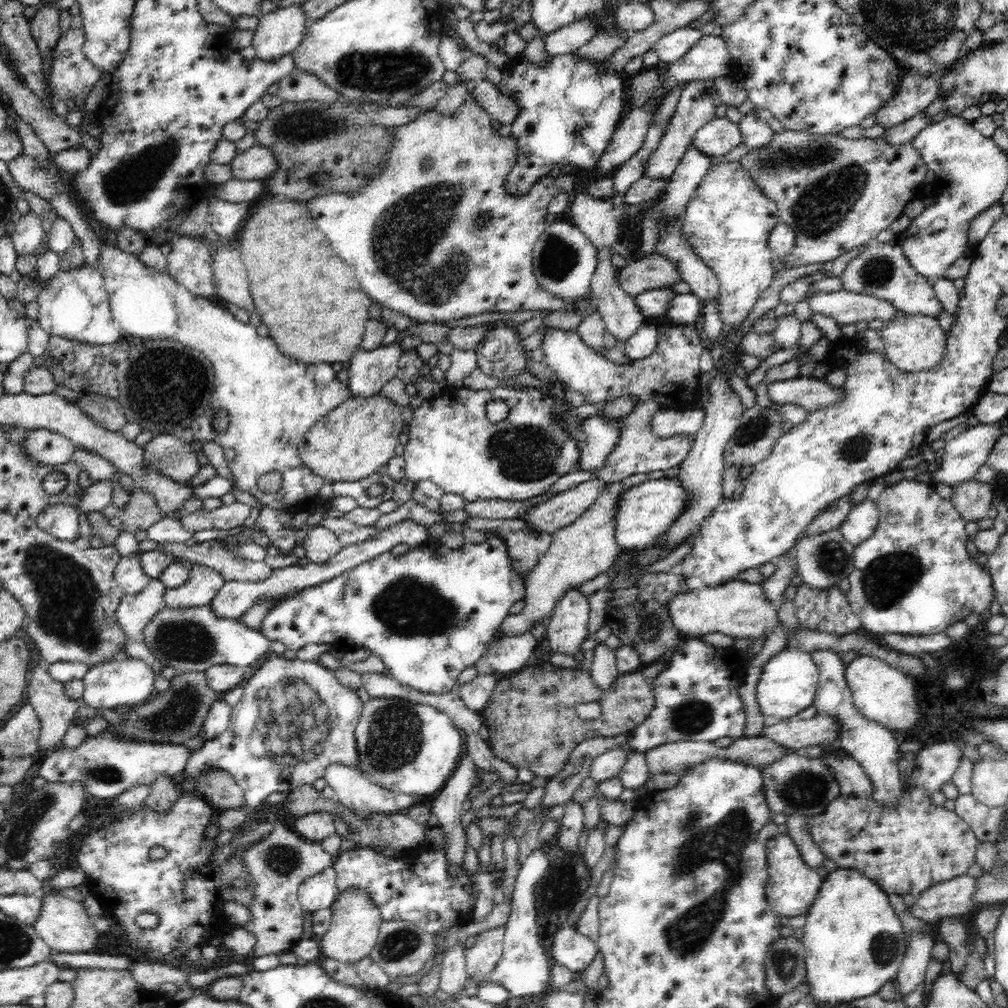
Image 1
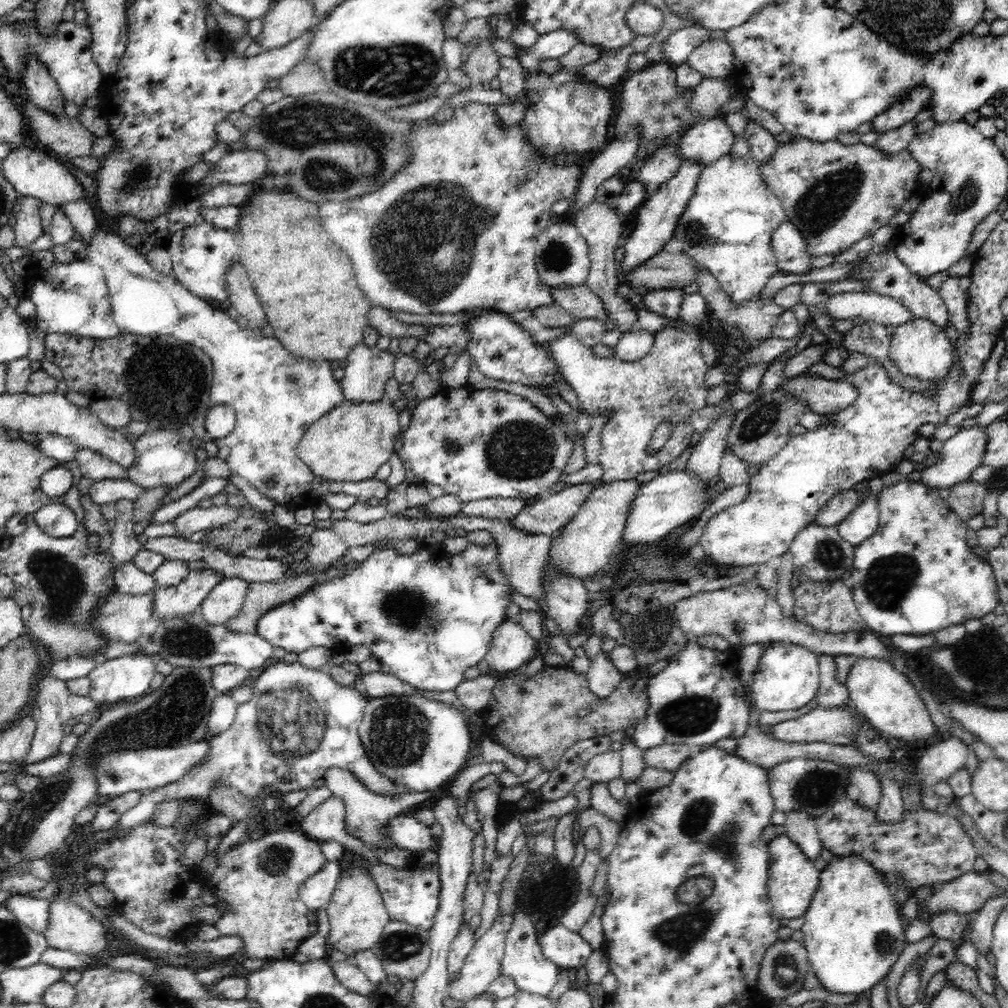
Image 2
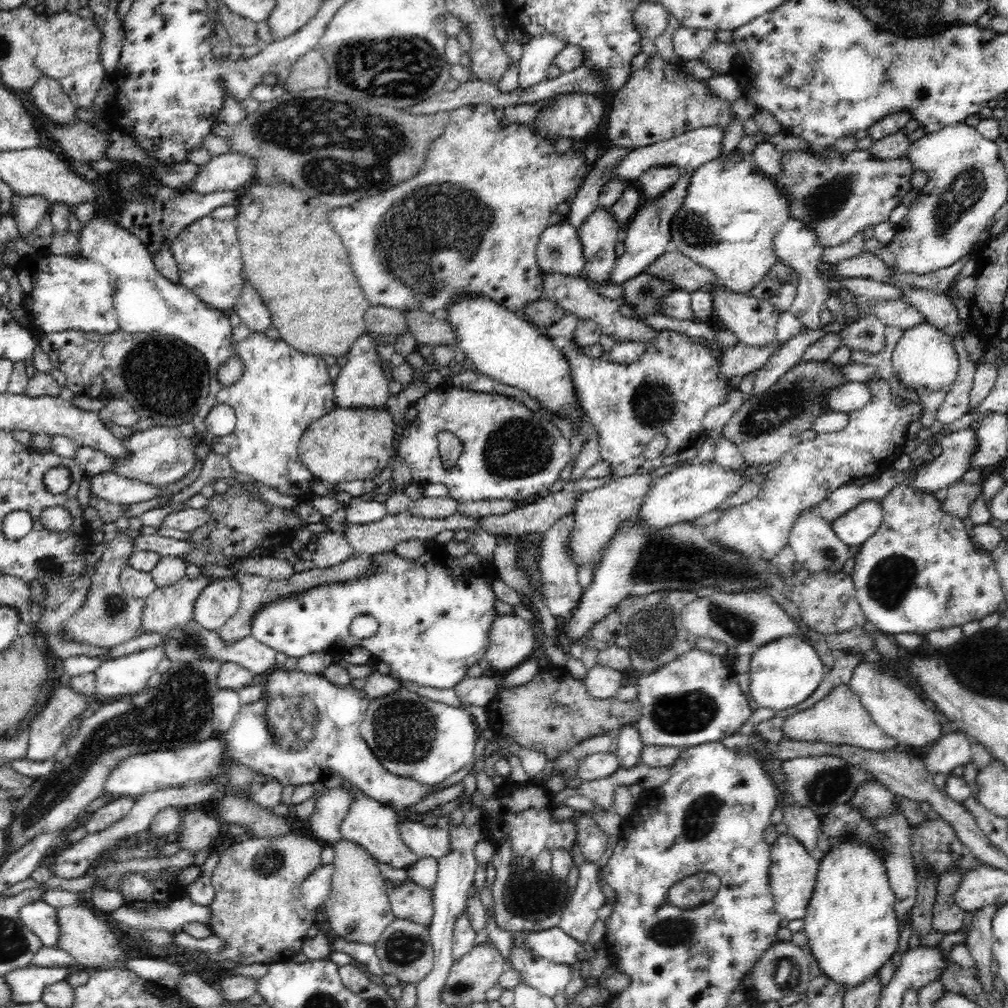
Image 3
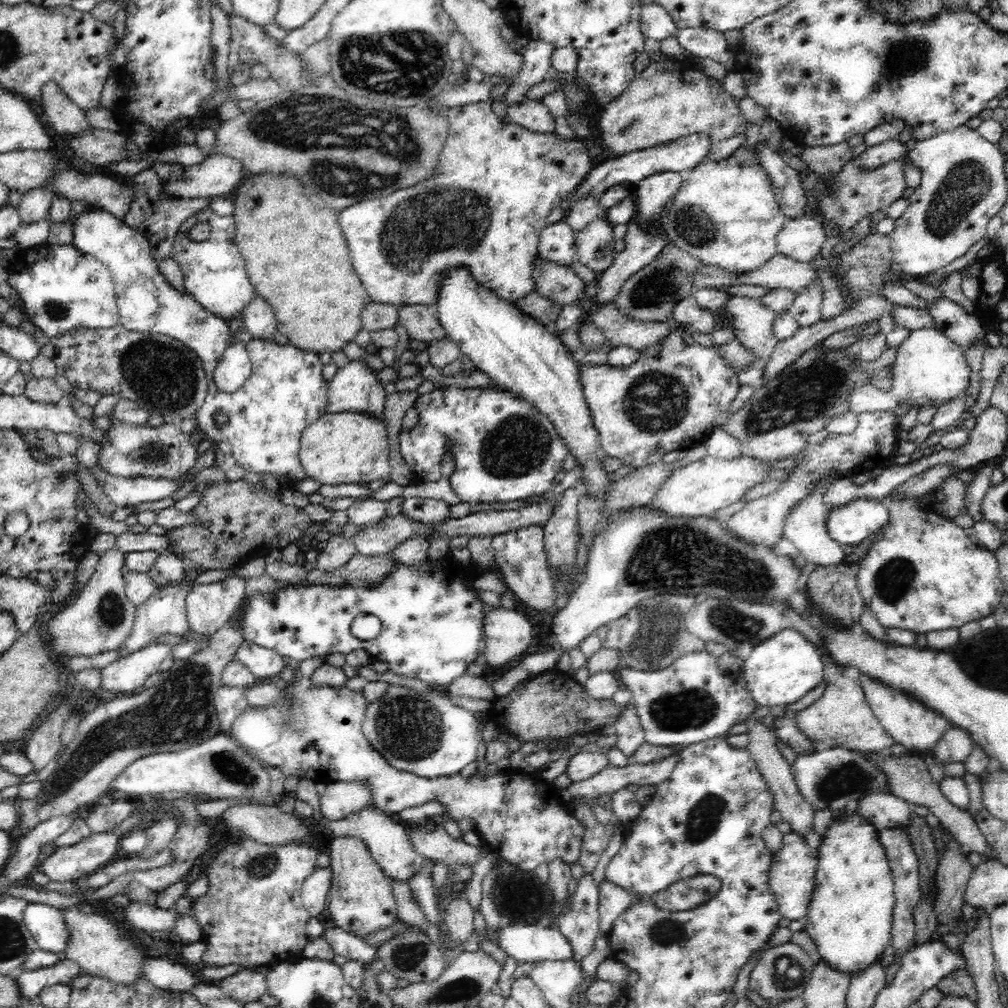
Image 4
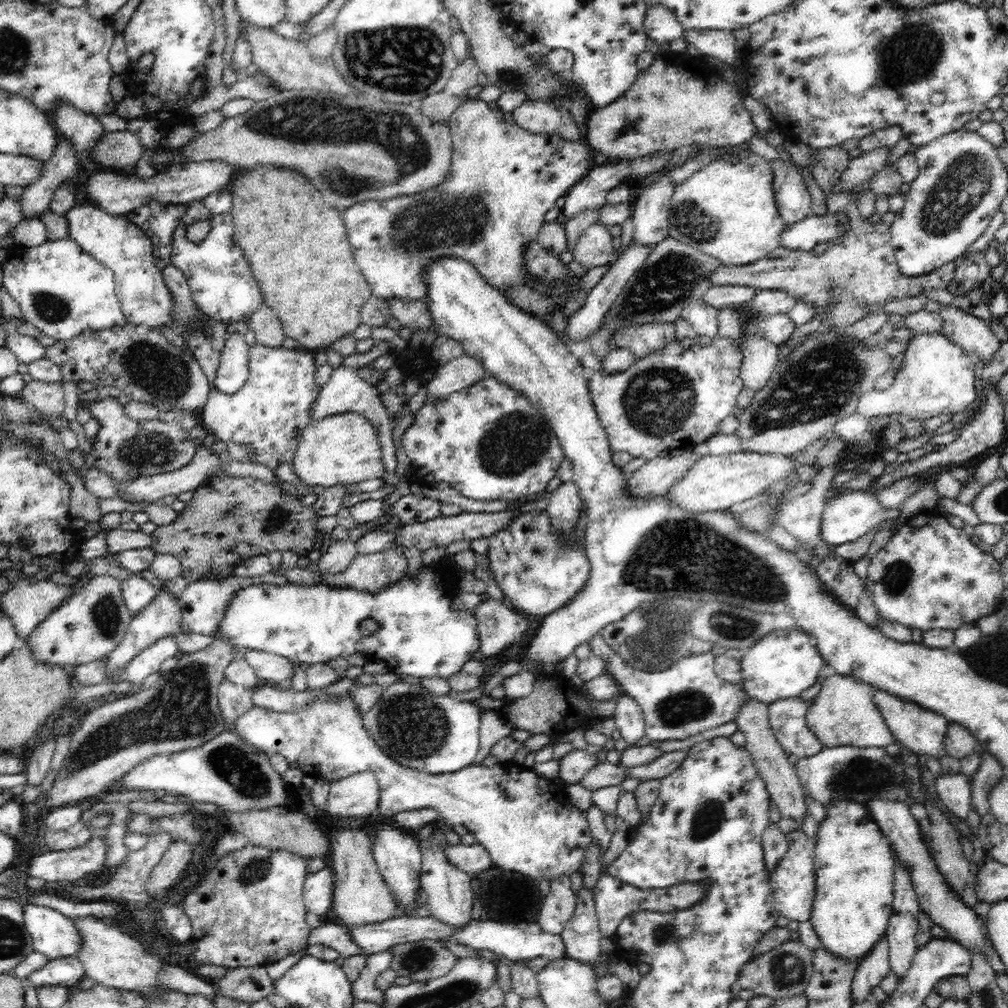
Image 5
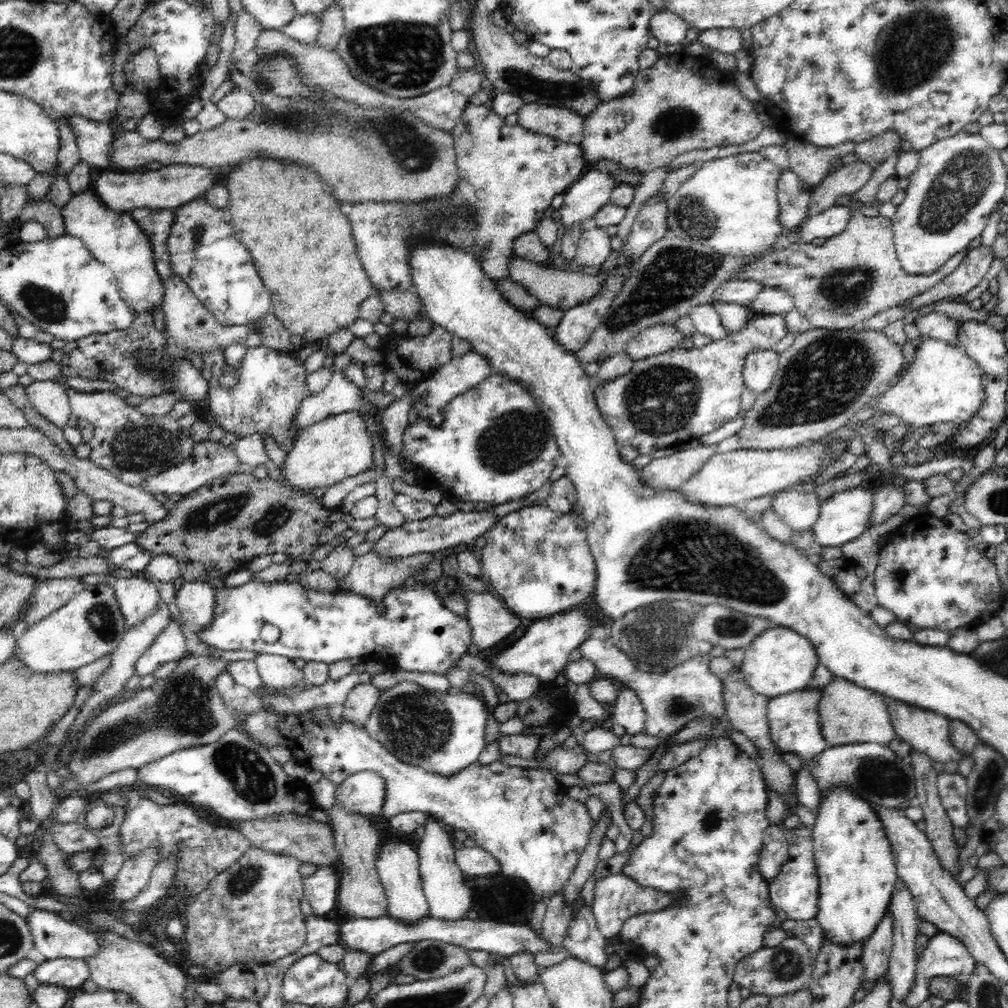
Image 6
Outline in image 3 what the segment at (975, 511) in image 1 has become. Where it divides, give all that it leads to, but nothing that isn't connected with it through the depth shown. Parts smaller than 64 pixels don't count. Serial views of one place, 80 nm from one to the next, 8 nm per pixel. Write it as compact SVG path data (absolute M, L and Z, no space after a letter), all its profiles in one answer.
M960 480L953 482L947 489L947 496L941 502L941 509L963 519L968 517L971 504L982 492L982 485Z

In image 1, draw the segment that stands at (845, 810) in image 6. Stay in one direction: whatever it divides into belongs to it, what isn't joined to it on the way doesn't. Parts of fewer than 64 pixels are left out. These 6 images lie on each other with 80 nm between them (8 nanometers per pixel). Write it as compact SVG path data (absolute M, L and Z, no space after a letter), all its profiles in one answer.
M837 867L822 881L820 890L807 910L804 935L806 982L814 1004L842 1004L856 998L876 994L883 984L896 978L907 950L907 936L902 922L895 913L894 905L887 892L858 869Z

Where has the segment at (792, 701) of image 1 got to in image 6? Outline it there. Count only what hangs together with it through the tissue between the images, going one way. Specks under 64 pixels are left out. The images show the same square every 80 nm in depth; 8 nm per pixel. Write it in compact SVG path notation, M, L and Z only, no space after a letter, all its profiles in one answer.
M772 625L746 648L741 672L751 690L769 700L807 688L818 665L818 655L810 639L794 632L791 628Z

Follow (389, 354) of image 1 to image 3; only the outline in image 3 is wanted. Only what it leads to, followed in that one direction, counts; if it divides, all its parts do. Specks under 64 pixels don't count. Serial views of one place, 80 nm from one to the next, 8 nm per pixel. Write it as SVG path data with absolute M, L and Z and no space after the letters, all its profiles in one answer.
M368 332L362 333L350 347L347 362L341 367L334 381L334 402L338 408L383 408L390 396L388 378L384 376L382 359L376 351L377 345Z

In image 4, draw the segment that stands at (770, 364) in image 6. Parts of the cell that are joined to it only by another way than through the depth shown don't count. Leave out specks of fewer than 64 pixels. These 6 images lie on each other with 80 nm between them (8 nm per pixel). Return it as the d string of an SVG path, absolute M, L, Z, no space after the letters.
M733 296L721 311L729 317L736 338L744 345L744 348L747 348L753 354L753 361L739 372L738 381L746 387L762 388L764 368L766 368L766 364L768 364L776 344L778 344L778 340L773 333L773 320L777 314L766 309L759 299L740 296Z

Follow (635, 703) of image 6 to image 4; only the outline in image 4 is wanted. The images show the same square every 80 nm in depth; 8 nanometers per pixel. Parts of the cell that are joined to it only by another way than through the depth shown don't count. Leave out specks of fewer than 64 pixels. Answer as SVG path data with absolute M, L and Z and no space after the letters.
M632 701L622 710L622 714L620 714L620 718L618 718L618 722L615 724L615 728L617 735L615 746L627 758L633 758L634 751L638 750L638 747L645 741L645 730L642 728L637 709Z

